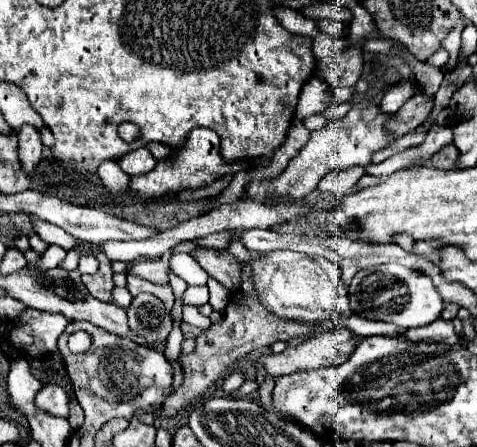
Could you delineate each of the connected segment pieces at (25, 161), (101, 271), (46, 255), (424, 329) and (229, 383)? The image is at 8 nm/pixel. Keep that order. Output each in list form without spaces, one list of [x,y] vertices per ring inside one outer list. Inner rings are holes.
[[[22,125],[18,131],[20,139],[20,163],[24,165],[26,173],[32,173],[42,159],[42,141],[40,141],[40,131],[32,125]]]
[[[94,253],[94,257],[100,261],[100,267],[98,267],[98,271],[92,273],[92,275],[82,275],[82,281],[84,281],[84,285],[90,289],[90,293],[92,293],[96,299],[110,301],[110,291],[112,291],[112,287],[114,287],[110,261],[106,259],[104,253]]]
[[[50,245],[44,253],[42,253],[42,259],[36,263],[38,269],[46,271],[46,269],[52,269],[52,267],[58,267],[66,257],[66,251],[58,245]]]
[[[436,319],[428,325],[406,329],[404,337],[408,341],[436,341],[436,343],[448,343],[448,345],[454,345],[460,341],[452,321],[446,321],[446,319]]]
[[[234,371],[234,373],[230,373],[228,377],[223,382],[222,388],[226,395],[230,395],[230,393],[234,393],[242,383],[244,383],[244,373],[242,371]]]

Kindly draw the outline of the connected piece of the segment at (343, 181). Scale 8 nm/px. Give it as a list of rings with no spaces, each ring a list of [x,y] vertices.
[[[358,165],[358,167],[352,167],[348,171],[342,171],[342,173],[330,171],[330,173],[326,173],[324,179],[320,179],[320,191],[328,191],[328,193],[334,193],[334,195],[342,197],[365,174],[365,169],[366,167]]]

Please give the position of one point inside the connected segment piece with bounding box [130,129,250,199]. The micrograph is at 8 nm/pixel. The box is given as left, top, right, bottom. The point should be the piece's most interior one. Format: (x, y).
(198, 162)

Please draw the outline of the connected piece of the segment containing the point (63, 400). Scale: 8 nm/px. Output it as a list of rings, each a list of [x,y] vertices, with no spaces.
[[[44,385],[40,395],[36,395],[36,407],[44,409],[44,413],[52,413],[54,417],[68,417],[68,395],[58,385]]]

